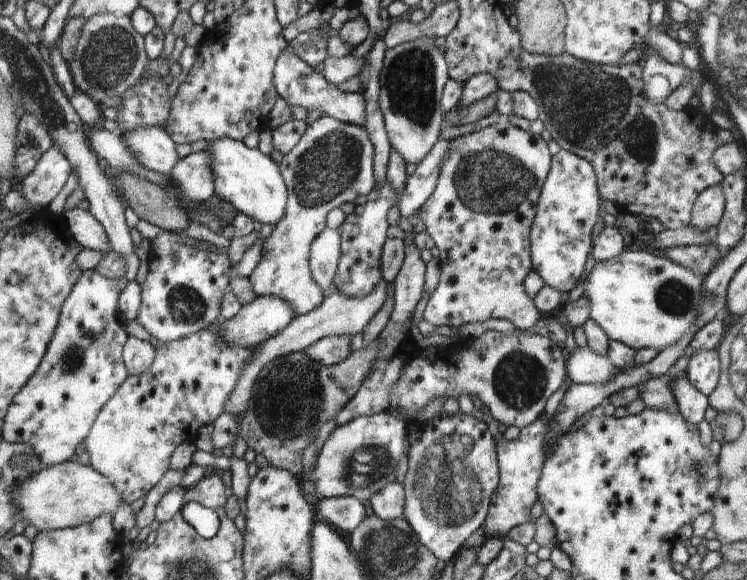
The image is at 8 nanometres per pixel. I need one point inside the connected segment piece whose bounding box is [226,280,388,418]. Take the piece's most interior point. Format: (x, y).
(339, 315)

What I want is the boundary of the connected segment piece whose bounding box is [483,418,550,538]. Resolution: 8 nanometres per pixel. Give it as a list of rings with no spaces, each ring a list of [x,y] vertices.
[[[538,418],[530,426],[522,428],[515,440],[506,440],[504,437],[500,440],[498,444],[499,486],[491,497],[490,512],[483,524],[487,538],[504,538],[514,526],[533,520],[530,518],[530,508],[539,497],[536,496],[536,486],[539,486],[538,480],[540,480],[540,474],[543,474],[544,462],[546,462],[542,444],[548,432],[550,432],[548,424],[542,422],[542,418]]]

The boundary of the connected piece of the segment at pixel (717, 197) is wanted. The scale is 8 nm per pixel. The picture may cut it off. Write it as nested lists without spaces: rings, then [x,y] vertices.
[[[722,185],[710,186],[699,194],[691,217],[690,228],[705,234],[711,227],[717,227],[725,208]]]

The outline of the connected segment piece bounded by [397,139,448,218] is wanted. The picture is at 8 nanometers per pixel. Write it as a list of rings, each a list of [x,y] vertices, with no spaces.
[[[440,139],[422,158],[422,162],[417,163],[414,174],[407,178],[406,186],[400,194],[397,205],[401,216],[408,218],[416,214],[430,198],[436,188],[446,152],[448,152],[448,140]]]

